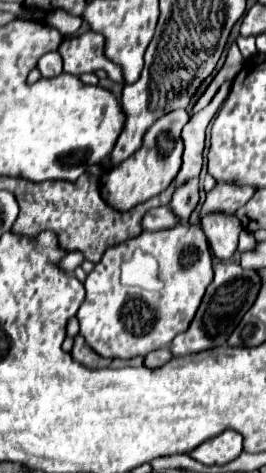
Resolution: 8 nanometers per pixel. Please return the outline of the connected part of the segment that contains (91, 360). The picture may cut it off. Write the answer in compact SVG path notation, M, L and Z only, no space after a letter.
M82 336L74 338L74 348L72 348L72 358L88 368L120 368L120 366L140 366L142 358L134 358L134 360L122 360L122 358L104 358L100 354L96 354L92 348L88 348L88 344L84 342Z

